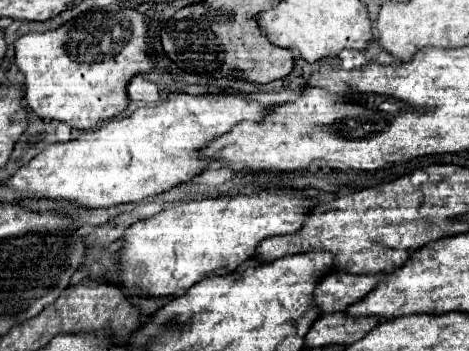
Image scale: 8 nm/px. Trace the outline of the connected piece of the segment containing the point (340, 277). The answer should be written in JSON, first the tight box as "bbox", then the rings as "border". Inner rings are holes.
{"bbox":[314,271,384,313],"border":[[[332,271],[322,279],[316,287],[314,299],[322,313],[344,311],[356,301],[362,301],[366,293],[370,293],[380,281],[384,281],[384,273],[380,275],[350,275],[342,271]]]}

